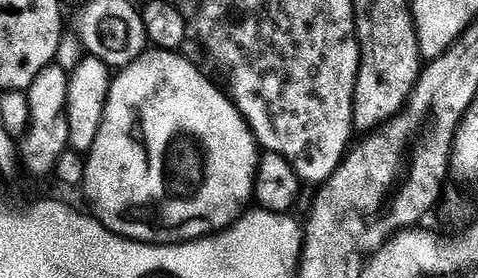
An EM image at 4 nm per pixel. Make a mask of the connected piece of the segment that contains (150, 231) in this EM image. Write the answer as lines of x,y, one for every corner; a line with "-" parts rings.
152,48
137,62
123,67
113,77
104,109
104,122
98,128
98,136
91,150
86,154
82,193
88,197
88,202
92,205
91,213
107,230
120,234
123,238
130,238
133,242
146,242
154,246
178,246
207,238
229,229
245,213
249,205
247,202
251,203
254,198
256,167
259,166
262,157
261,147
256,137
252,135
252,129
249,128
247,120
240,115
231,97
225,91
223,94
194,63
187,62
184,56
180,52

